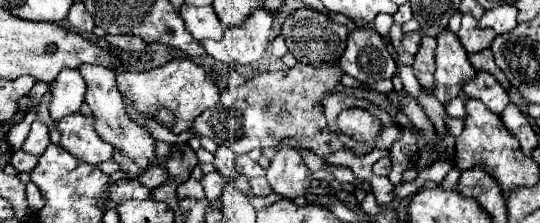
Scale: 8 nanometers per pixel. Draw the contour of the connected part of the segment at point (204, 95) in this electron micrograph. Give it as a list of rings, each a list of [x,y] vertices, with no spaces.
[[[176,57],[168,63],[164,63],[162,67],[156,67],[156,69],[150,69],[150,71],[142,71],[142,73],[120,73],[116,77],[116,83],[118,83],[118,89],[124,97],[128,97],[136,109],[140,113],[148,113],[148,111],[154,111],[156,107],[168,107],[178,119],[176,119],[176,127],[172,129],[174,133],[182,133],[186,129],[192,127],[194,119],[220,103],[220,91],[218,87],[208,79],[206,75],[206,69],[196,65],[194,61],[190,59],[182,59],[182,57]]]

